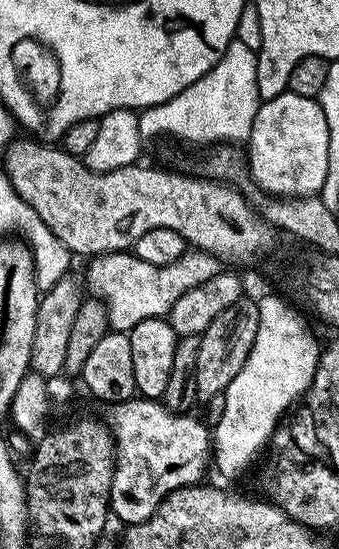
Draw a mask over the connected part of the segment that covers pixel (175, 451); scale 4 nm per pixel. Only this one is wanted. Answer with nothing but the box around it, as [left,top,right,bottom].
[104,398,212,525]

